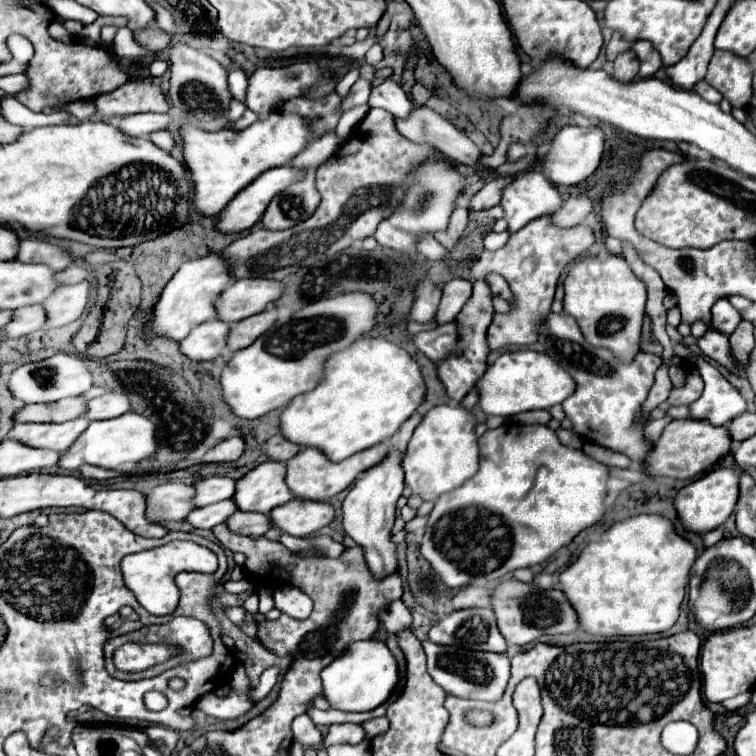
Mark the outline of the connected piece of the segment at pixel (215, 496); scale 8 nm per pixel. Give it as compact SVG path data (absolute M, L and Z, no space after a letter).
M210 477L210 479L200 481L194 487L196 487L194 503L198 507L202 507L202 505L224 501L224 499L232 499L232 495L236 491L236 479L230 479L230 477Z

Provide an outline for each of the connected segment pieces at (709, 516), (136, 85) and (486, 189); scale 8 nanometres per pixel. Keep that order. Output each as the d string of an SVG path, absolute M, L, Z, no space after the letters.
M712 469L710 473L706 473L704 477L684 485L676 499L674 499L674 507L678 513L678 519L682 521L682 527L690 533L698 533L704 535L720 525L726 523L726 519L732 515L734 505L738 501L738 475L732 469Z
M130 79L122 87L98 95L94 99L98 113L94 121L110 121L114 123L118 117L134 115L134 113L168 113L166 97L158 85L150 79Z
M508 175L508 177L494 179L494 181L486 183L486 185L468 201L468 207L474 209L474 211L480 211L480 209L490 209L492 205L498 205L500 199L502 199L502 191L504 191L506 183L510 183L512 179L514 179L514 175Z

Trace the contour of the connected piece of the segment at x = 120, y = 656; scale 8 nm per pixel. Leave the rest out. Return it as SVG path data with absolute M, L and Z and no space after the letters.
M126 643L116 651L114 663L122 671L142 671L156 663L162 663L166 659L174 657L172 645L138 645L138 643Z

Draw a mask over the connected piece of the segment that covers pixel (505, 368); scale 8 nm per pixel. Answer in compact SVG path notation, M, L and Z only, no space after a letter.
M522 349L500 355L496 363L490 365L484 377L478 381L478 389L480 389L480 407L484 413L512 417L522 411L550 409L552 405L562 403L566 397L574 393L576 381L550 355Z

